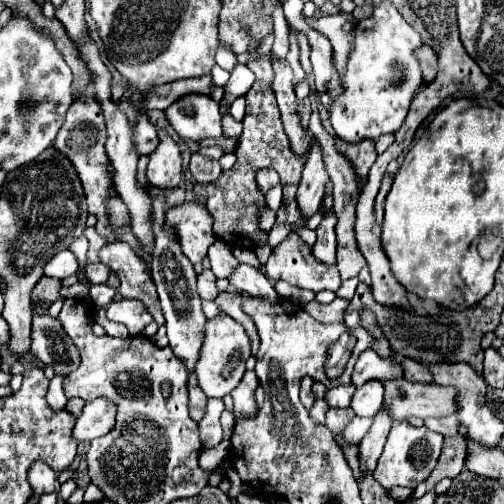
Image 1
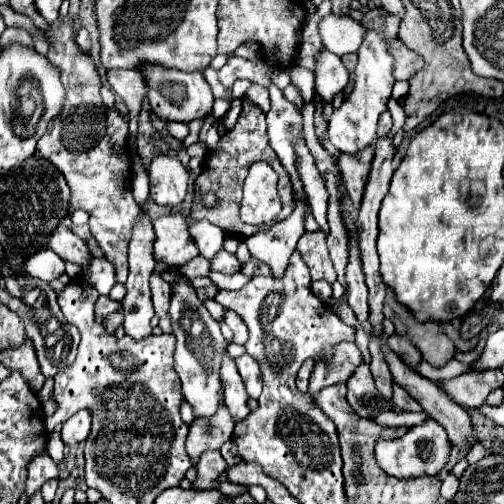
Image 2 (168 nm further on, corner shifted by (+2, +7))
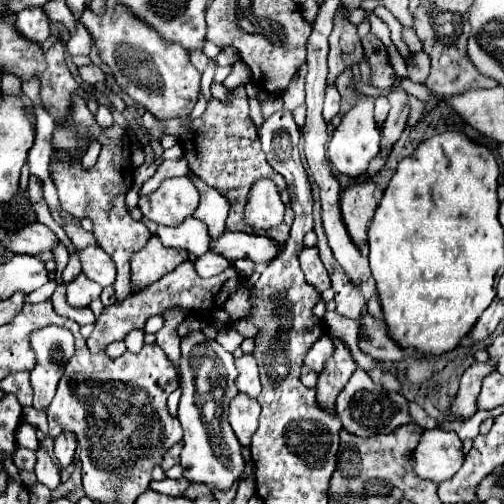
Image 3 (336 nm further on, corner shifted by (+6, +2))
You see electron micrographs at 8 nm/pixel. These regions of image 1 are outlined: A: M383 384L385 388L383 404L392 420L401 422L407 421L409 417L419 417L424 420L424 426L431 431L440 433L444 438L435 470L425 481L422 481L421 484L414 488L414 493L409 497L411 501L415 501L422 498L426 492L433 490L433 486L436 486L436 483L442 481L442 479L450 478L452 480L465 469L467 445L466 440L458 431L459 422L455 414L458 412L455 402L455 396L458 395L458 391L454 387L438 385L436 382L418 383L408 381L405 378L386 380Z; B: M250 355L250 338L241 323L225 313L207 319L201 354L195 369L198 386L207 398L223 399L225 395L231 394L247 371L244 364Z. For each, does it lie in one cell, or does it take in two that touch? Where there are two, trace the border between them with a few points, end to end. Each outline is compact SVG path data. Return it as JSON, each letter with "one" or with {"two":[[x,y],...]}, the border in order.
{"A":{"two":[[455,414],[429,417],[424,420]]},"B":"one"}

